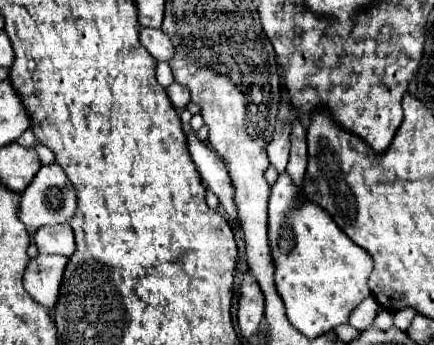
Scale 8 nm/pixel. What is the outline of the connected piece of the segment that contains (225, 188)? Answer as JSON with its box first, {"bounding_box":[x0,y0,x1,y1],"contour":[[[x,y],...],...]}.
{"bounding_box":[187,132,239,226],"contour":[[[195,132],[187,134],[189,138],[189,152],[193,156],[193,162],[205,180],[207,188],[219,198],[223,210],[227,212],[227,218],[231,226],[239,226],[239,216],[237,216],[237,206],[233,202],[233,184],[229,178],[229,172],[225,168],[225,162],[217,156],[215,150],[211,150],[205,142],[197,138]]]}

